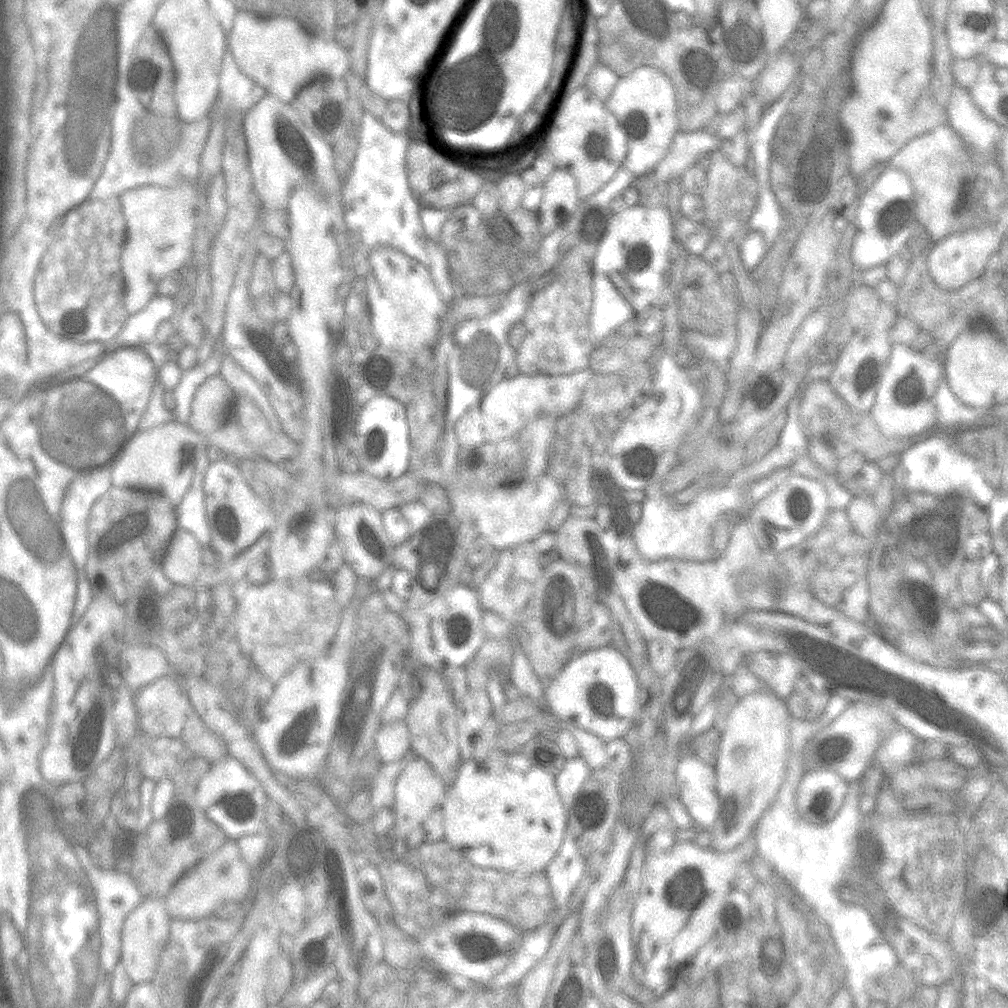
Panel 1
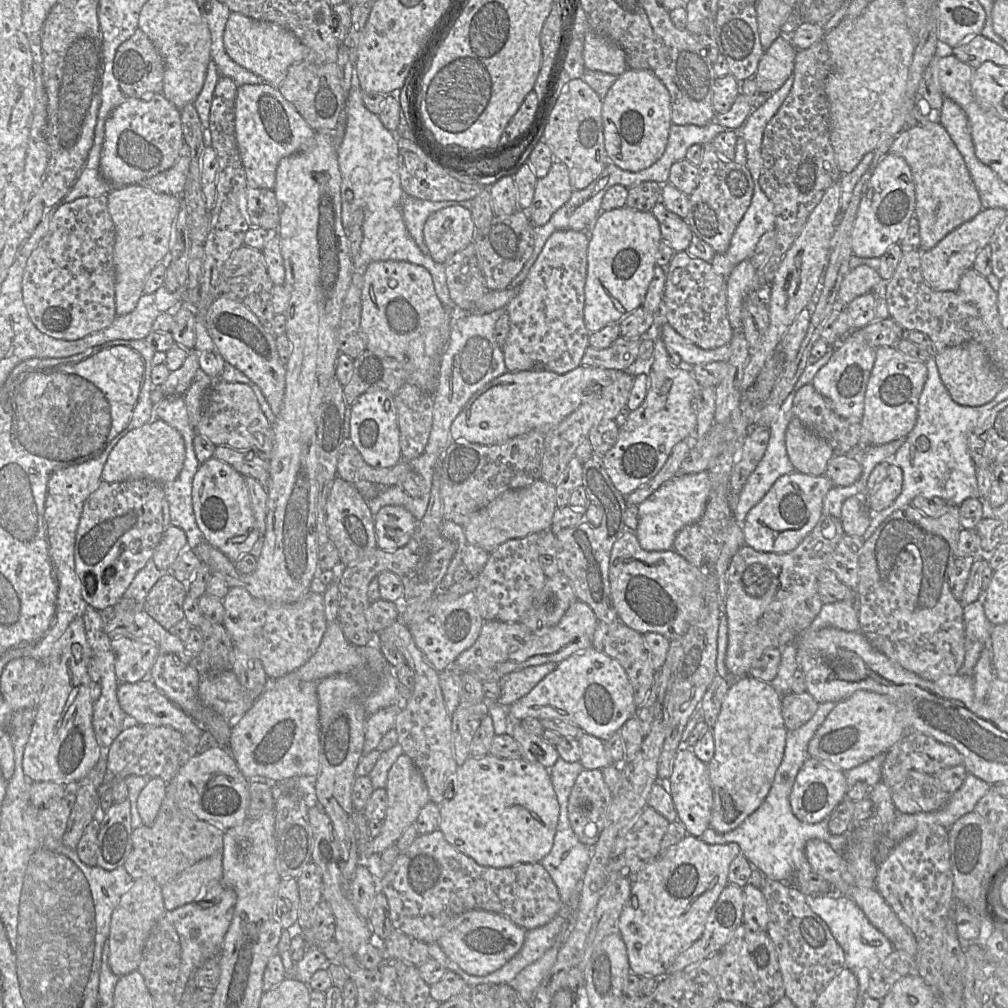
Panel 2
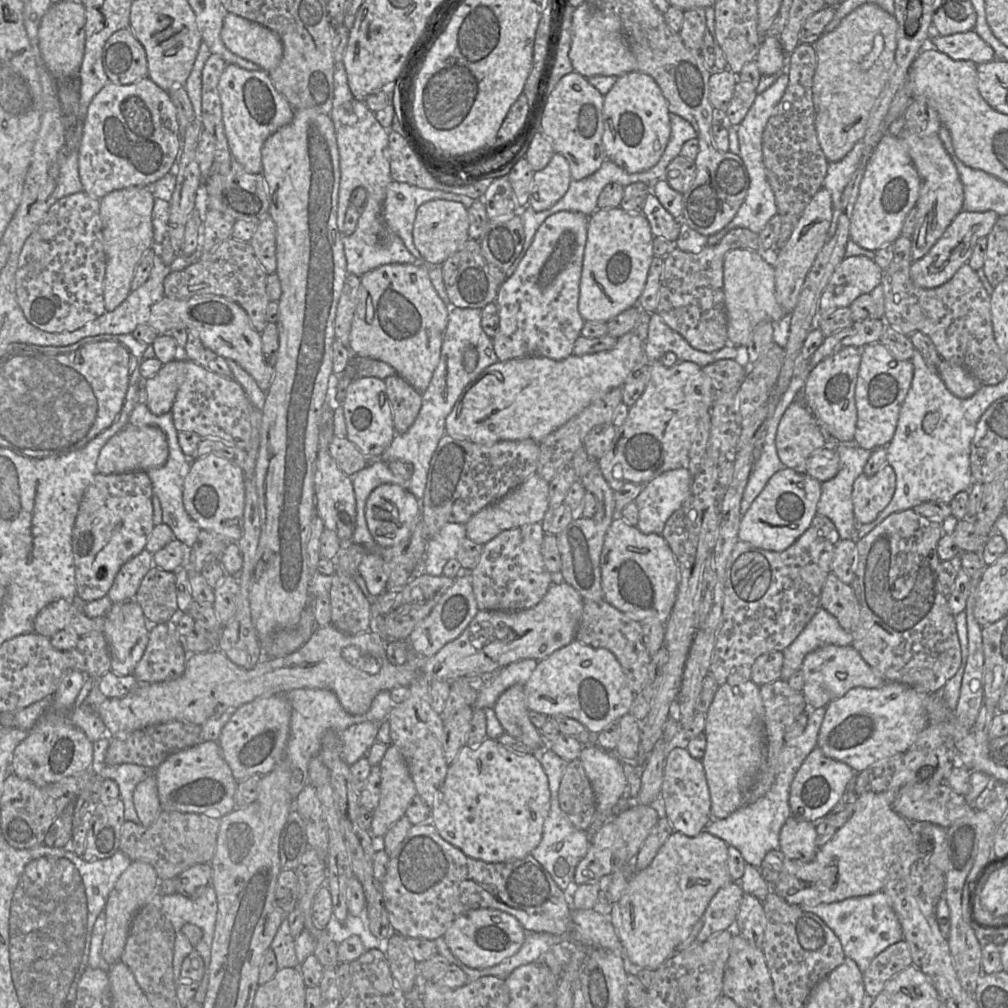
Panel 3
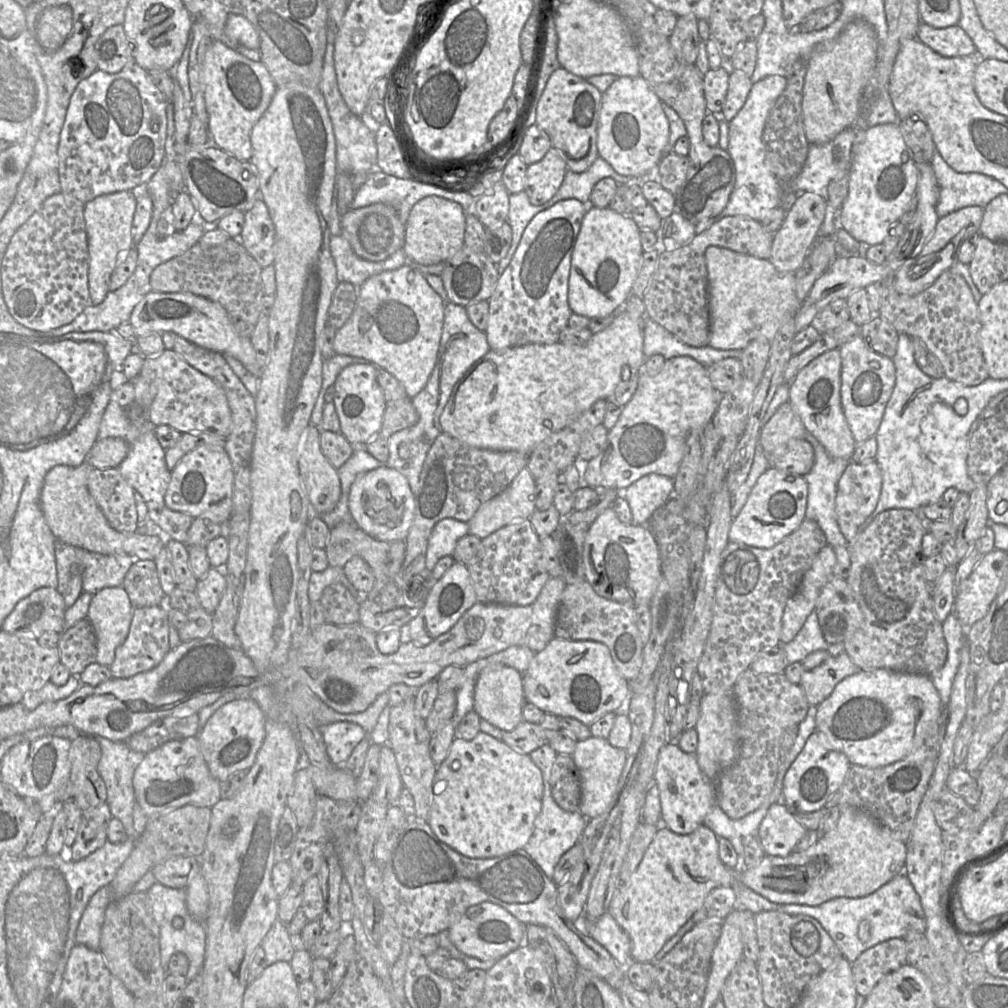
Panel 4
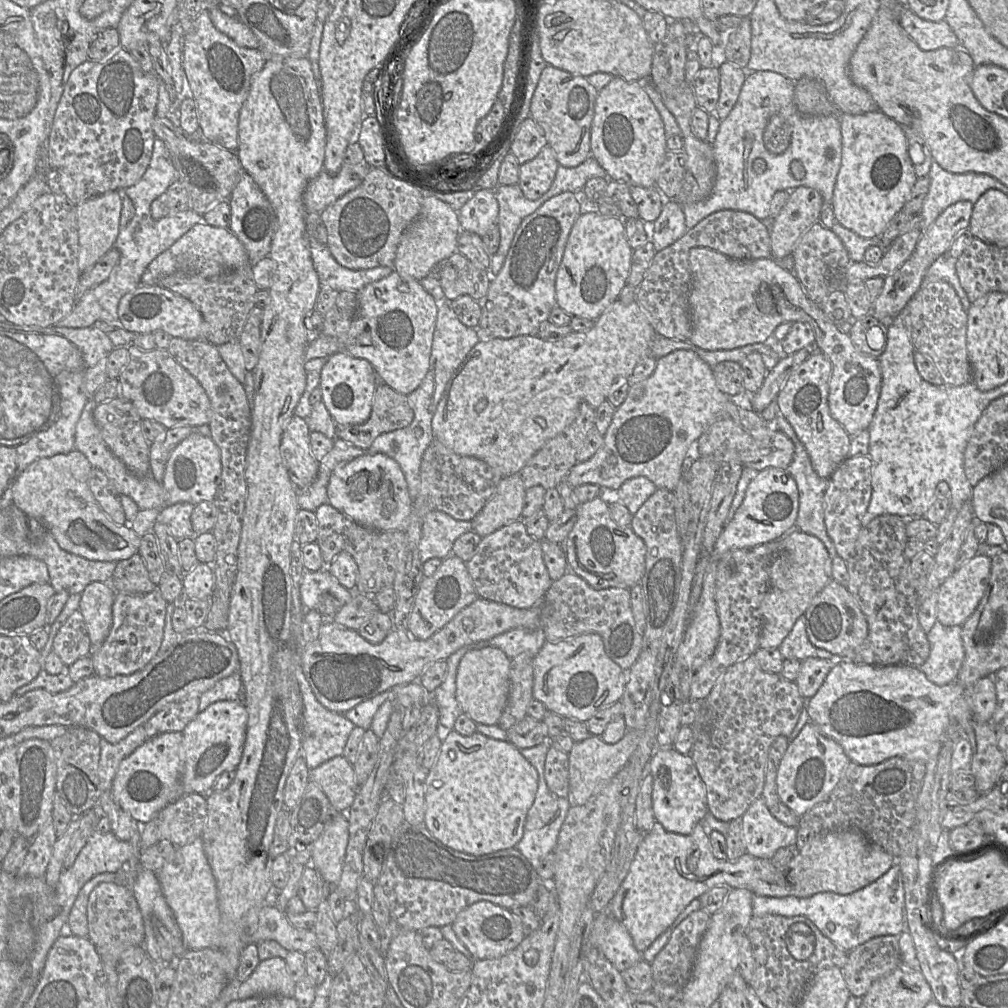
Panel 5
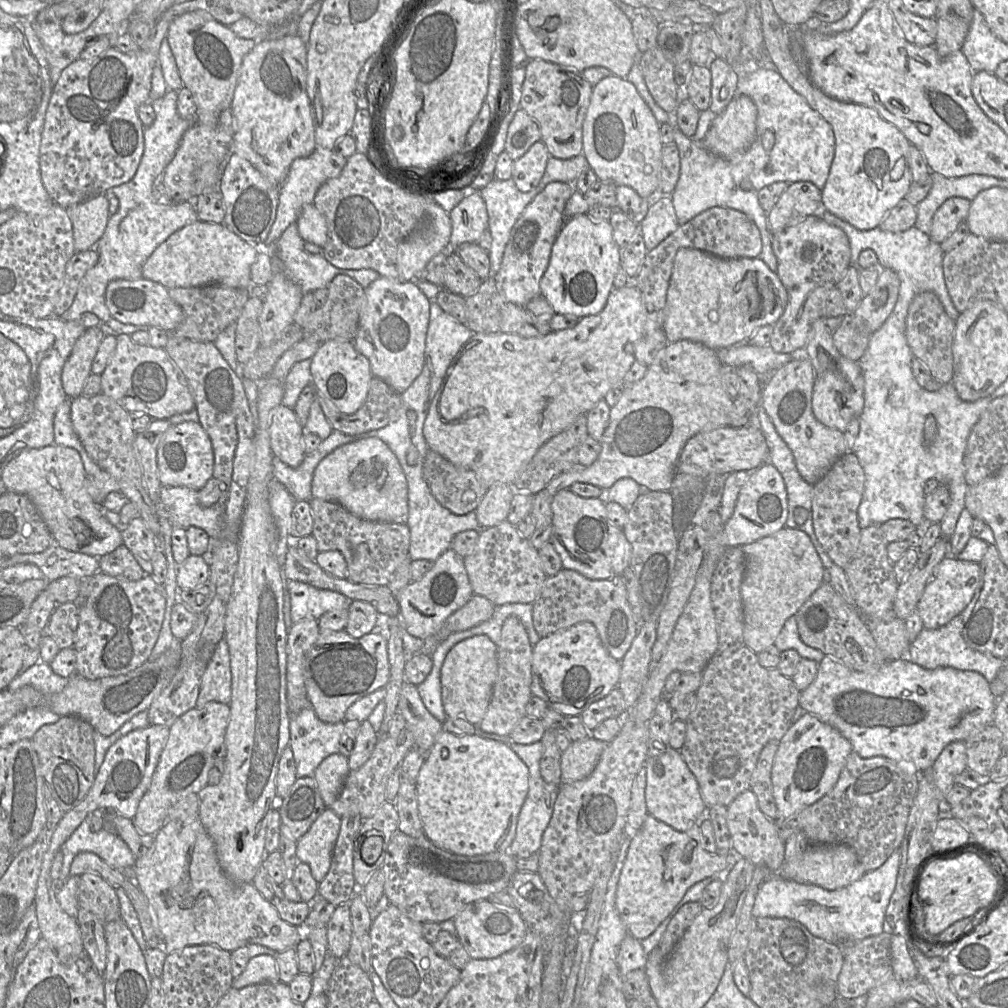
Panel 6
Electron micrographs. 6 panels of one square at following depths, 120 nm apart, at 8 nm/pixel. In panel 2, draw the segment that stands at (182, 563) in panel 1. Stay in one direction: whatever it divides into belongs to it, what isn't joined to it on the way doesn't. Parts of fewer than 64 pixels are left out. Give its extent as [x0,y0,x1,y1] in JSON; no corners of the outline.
[151,525,188,571]

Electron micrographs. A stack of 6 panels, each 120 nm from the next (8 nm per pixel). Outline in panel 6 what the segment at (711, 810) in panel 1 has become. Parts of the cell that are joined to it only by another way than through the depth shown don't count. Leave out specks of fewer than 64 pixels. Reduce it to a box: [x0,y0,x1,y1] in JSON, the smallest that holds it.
[643,748,706,832]

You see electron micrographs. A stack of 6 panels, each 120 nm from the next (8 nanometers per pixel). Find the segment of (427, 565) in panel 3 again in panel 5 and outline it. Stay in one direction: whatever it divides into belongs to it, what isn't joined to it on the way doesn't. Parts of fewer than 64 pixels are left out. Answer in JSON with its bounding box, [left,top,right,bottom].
[418,511,471,563]

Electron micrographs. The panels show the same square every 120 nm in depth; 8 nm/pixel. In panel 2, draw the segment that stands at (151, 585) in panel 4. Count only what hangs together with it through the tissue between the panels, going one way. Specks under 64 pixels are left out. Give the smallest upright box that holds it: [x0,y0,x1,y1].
[143,573,188,630]

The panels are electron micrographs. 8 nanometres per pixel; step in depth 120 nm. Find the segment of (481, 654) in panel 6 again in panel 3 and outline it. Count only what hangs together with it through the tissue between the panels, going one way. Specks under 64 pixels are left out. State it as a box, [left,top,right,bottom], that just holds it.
[492,684,544,750]

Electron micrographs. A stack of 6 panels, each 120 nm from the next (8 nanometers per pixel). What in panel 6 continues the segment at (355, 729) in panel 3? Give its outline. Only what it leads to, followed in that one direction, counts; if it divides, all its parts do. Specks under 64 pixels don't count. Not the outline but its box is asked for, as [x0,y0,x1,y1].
[290,704,344,778]

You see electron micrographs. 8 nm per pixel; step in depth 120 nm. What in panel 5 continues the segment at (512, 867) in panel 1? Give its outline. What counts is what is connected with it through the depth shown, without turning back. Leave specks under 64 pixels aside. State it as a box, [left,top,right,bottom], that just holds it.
[424,730,537,856]

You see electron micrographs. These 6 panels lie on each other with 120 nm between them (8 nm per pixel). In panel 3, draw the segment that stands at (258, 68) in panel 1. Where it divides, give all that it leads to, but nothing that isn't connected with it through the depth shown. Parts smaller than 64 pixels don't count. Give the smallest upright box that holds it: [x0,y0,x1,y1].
[220,13,283,73]

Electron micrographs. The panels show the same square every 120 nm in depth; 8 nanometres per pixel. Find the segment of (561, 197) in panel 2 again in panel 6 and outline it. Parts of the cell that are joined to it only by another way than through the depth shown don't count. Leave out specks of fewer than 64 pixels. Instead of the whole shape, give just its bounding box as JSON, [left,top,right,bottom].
[512,140,549,192]

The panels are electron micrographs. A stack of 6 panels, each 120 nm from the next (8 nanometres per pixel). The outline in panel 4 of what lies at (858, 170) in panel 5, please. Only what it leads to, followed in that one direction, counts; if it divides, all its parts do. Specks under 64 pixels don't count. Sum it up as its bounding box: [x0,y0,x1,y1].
[840,123,918,246]

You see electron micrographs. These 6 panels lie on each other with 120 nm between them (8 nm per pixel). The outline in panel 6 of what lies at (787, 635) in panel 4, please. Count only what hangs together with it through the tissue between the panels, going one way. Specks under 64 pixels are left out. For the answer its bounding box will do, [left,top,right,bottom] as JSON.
[740,527,825,653]

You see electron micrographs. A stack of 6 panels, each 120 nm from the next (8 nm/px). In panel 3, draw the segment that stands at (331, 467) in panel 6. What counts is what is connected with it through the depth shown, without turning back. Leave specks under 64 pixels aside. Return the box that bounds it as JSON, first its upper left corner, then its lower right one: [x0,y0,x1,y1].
[365,484,420,548]

